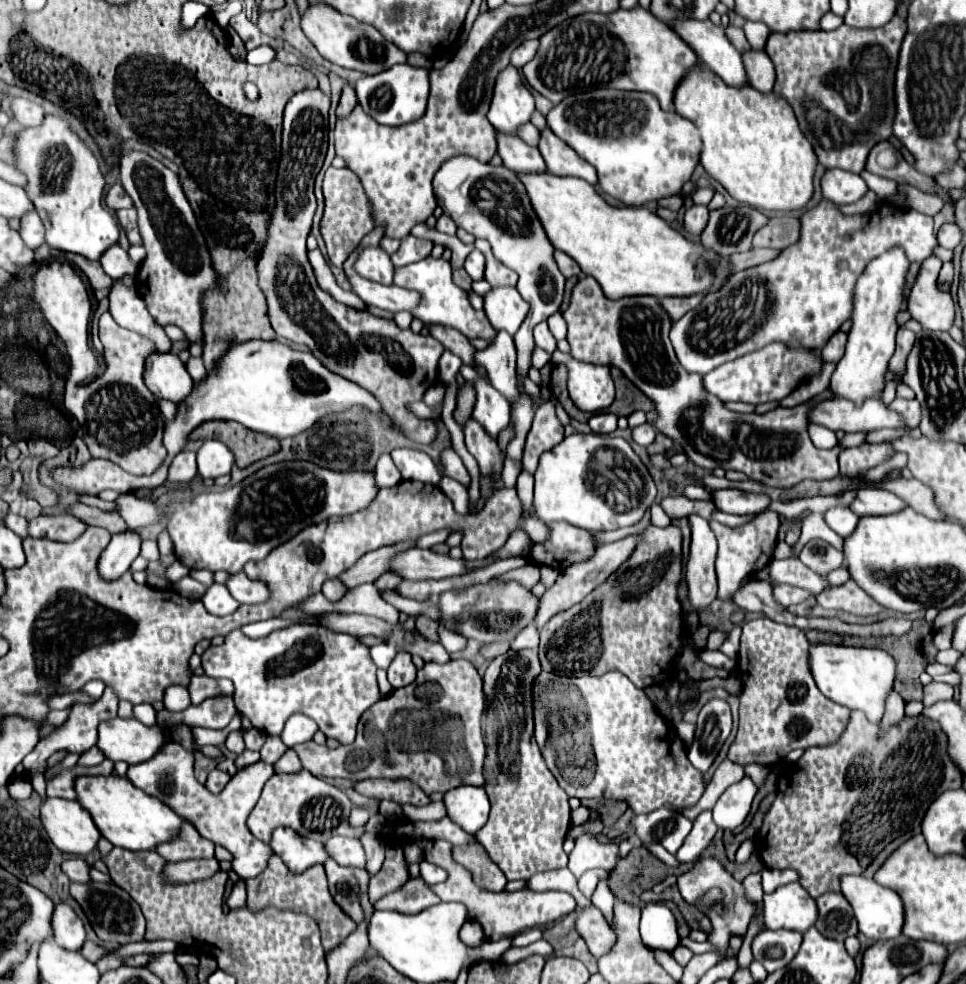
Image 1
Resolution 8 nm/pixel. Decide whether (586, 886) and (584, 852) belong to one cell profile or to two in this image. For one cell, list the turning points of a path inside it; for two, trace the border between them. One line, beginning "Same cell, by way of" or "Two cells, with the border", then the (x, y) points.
Two cells, with the border (577, 881), (587, 871), (590, 870), (602, 869), (607, 870), (609, 872)

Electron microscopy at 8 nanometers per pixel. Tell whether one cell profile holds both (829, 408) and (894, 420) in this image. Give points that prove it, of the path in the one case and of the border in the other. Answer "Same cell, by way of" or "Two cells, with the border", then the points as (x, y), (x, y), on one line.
Same cell, by way of (861, 416)

